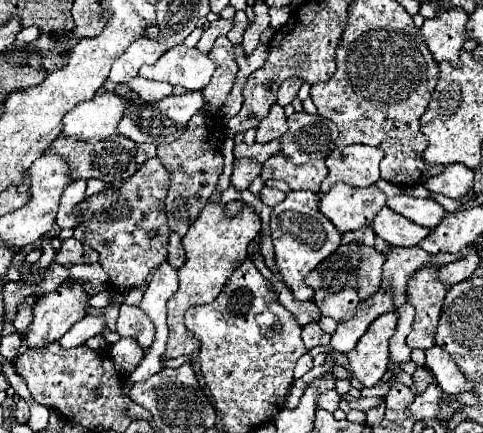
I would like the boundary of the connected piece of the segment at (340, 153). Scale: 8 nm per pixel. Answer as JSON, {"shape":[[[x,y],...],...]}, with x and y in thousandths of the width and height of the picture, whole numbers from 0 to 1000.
{"shape":[[[723,335],[718,344],[694,344],[677,363],[681,404],[665,423],[665,446],[681,441],[689,423],[710,418],[731,432],[764,432],[785,418],[785,372],[793,349],[785,339]]]}

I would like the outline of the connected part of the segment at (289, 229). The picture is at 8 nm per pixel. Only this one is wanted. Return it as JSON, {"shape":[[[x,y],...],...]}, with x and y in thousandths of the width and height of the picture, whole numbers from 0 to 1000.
{"shape":[[[598,441],[590,464],[582,464],[561,483],[557,524],[561,524],[565,575],[569,575],[569,607],[582,626],[586,649],[602,663],[607,686],[615,695],[644,695],[648,672],[636,667],[631,640],[702,570],[706,538],[660,487],[660,450],[648,441]]]}

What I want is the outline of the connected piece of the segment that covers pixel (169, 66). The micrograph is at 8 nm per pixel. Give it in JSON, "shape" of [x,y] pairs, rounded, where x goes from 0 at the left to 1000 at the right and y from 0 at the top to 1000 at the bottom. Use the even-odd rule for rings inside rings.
{"shape":[[[375,99],[350,113],[325,145],[296,150],[288,173],[313,187],[379,196],[387,210],[412,210],[437,187],[441,159],[445,150],[424,122],[412,122],[412,113],[391,113]]]}

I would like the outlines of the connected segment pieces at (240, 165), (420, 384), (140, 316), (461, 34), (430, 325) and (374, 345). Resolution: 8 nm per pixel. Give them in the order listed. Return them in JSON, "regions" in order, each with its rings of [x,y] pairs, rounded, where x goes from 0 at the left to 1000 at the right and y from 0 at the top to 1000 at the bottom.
{"regions":[[[[487,367],[487,390],[482,390],[478,427],[491,441],[507,441],[516,432],[516,423],[532,404],[540,404],[540,390],[545,390],[545,381],[536,372],[524,372],[524,367]]],[[[863,848],[855,861],[855,889],[863,894],[863,908],[876,908],[892,885],[905,885],[901,866],[884,848]]],[[[251,704],[242,737],[242,769],[251,778],[275,778],[296,806],[304,806],[304,797],[313,797],[321,778],[321,751],[292,718],[292,709]]],[[[934,21],[876,53],[872,81],[901,145],[930,141],[938,155],[954,150],[950,141],[954,109],[967,95],[963,53],[967,53],[967,30],[959,30],[959,21]]],[[[909,617],[867,621],[843,663],[843,686],[859,704],[863,727],[855,741],[855,760],[843,774],[843,797],[863,806],[888,806],[901,797],[896,774],[905,760],[913,704],[925,677],[925,663],[905,644]]],[[[797,723],[781,732],[756,774],[739,788],[739,801],[723,815],[723,838],[731,866],[756,889],[776,894],[793,861],[801,857],[805,838],[805,783],[818,769],[822,727]]]]}

